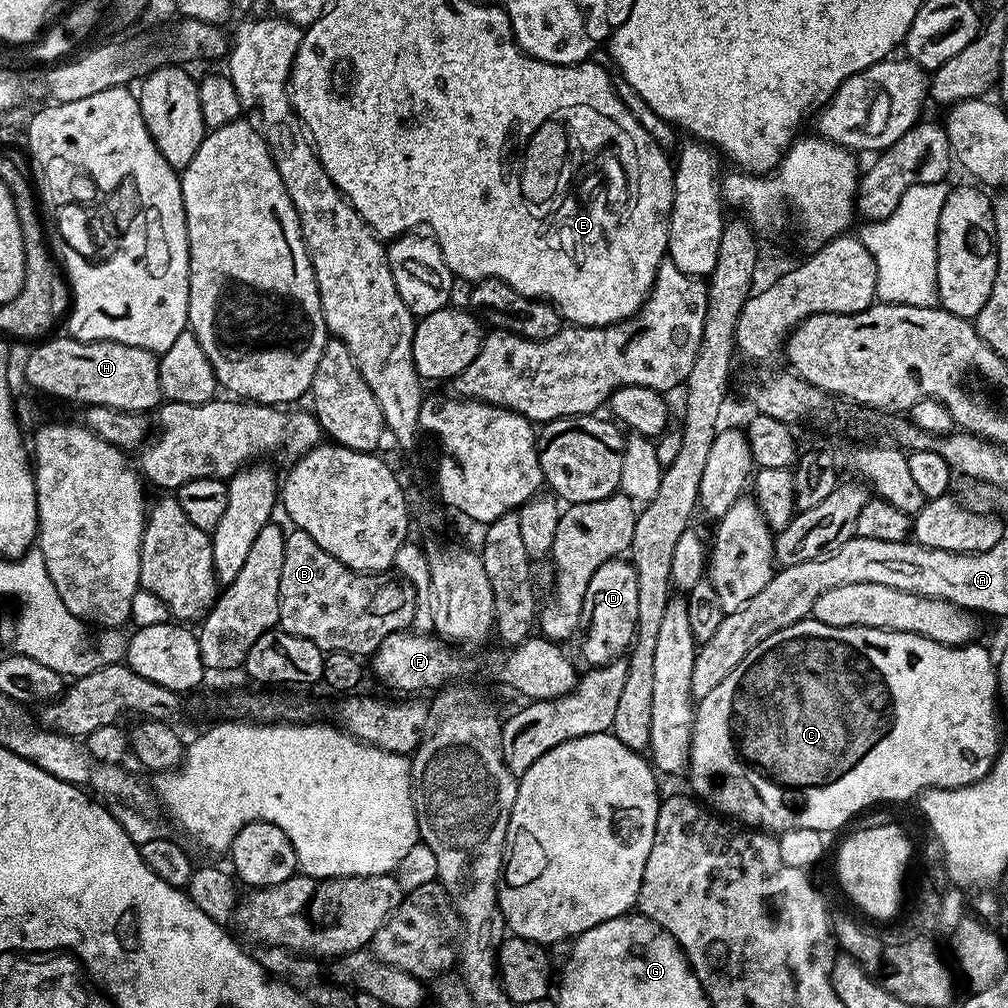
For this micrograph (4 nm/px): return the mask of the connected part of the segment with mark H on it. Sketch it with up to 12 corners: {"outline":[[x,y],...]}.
{"outline":[[67,334],[37,343],[30,387],[120,412],[161,403],[157,353]]}

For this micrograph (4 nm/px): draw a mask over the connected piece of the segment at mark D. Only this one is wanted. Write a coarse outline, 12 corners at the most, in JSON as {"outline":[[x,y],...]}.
{"outline":[[624,558],[586,586],[579,640],[585,665],[632,647],[638,578]]}

